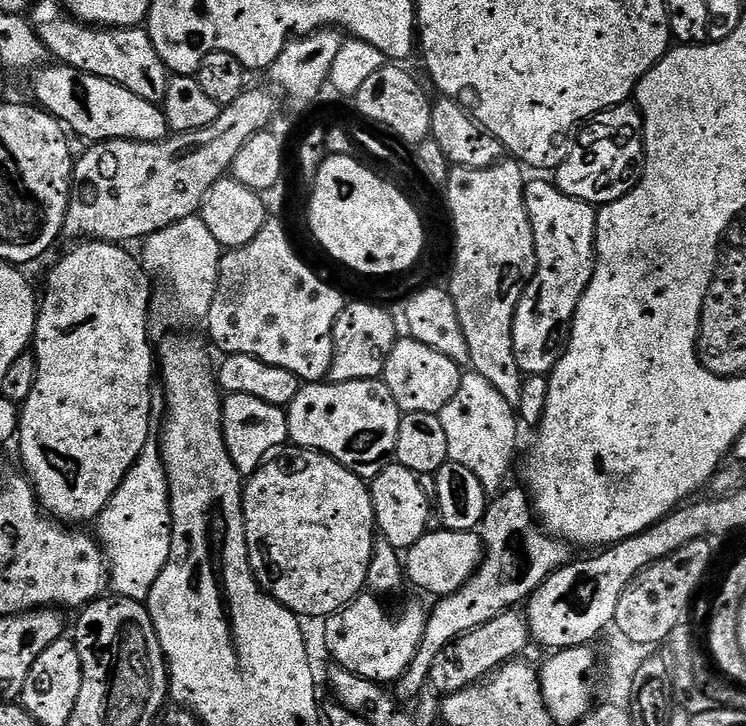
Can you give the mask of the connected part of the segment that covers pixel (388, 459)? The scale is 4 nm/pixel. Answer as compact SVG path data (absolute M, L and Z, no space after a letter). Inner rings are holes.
M383 379L341 384L308 382L301 386L294 402L288 404L286 411L288 438L297 449L323 452L326 456L333 456L339 464L346 466L355 476L361 478L374 477L387 464L393 463L402 413L400 407L394 402L394 394L390 394Z

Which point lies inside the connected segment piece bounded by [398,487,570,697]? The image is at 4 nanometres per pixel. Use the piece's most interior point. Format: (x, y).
(519, 554)

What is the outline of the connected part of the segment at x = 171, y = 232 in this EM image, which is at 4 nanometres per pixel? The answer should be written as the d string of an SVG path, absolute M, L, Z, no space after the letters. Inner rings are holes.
M199 215L172 223L155 234L145 237L140 260L145 272L154 278L164 293L159 293L158 304L172 311L176 320L200 320L208 315L220 277L220 264L224 249L207 229Z

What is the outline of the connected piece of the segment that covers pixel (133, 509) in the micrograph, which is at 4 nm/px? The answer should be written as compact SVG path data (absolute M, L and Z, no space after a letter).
M150 442L145 446L126 478L122 478L118 490L114 490L110 502L100 511L94 527L95 539L106 561L111 591L131 600L147 601L154 582L158 582L158 574L162 574L170 558L172 545L168 475L159 443Z

